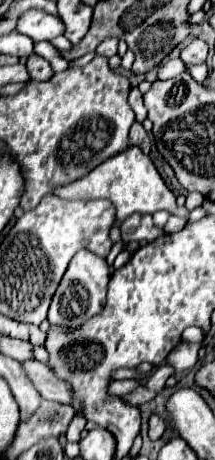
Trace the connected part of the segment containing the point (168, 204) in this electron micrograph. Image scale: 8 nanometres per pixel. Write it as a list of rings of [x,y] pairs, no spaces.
[[[129,146],[125,152],[99,164],[87,176],[79,178],[67,186],[57,188],[55,194],[59,198],[65,198],[65,200],[101,200],[101,198],[109,200],[115,206],[115,218],[119,222],[127,220],[135,212],[137,214],[153,214],[157,210],[167,210],[167,212],[182,217],[186,221],[189,219],[188,210],[184,206],[177,205],[175,194],[167,188],[165,180],[157,172],[151,158],[145,156],[141,152],[141,148],[137,148],[137,146]]]

